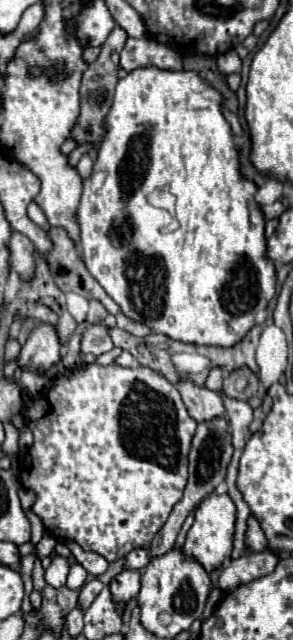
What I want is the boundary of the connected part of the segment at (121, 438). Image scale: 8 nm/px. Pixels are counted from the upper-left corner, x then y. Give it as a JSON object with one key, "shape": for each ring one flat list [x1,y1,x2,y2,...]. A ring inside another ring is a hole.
{"shape":[[89,363,89,365,81,365,77,369,55,375,51,379,47,391,39,399,33,399,25,405,23,419,25,419,27,429,31,429,31,433,33,433,33,445,19,457,19,479,25,489,31,489,37,495,33,513,43,521,43,527,57,539,59,537,73,539,85,551,95,551,95,553,103,555,109,563,125,557,129,551,133,551,137,547,147,547,151,543,151,539,155,537,155,533,167,521,173,505,181,499,183,489,187,485,187,463,189,463,187,457,189,457,189,445,191,445,197,423,187,415,187,409,183,407,177,387,173,383,169,383,161,373,157,373,149,367,139,365,139,367,129,369,129,367,121,367,115,363,105,365,105,367,99,363]]}

